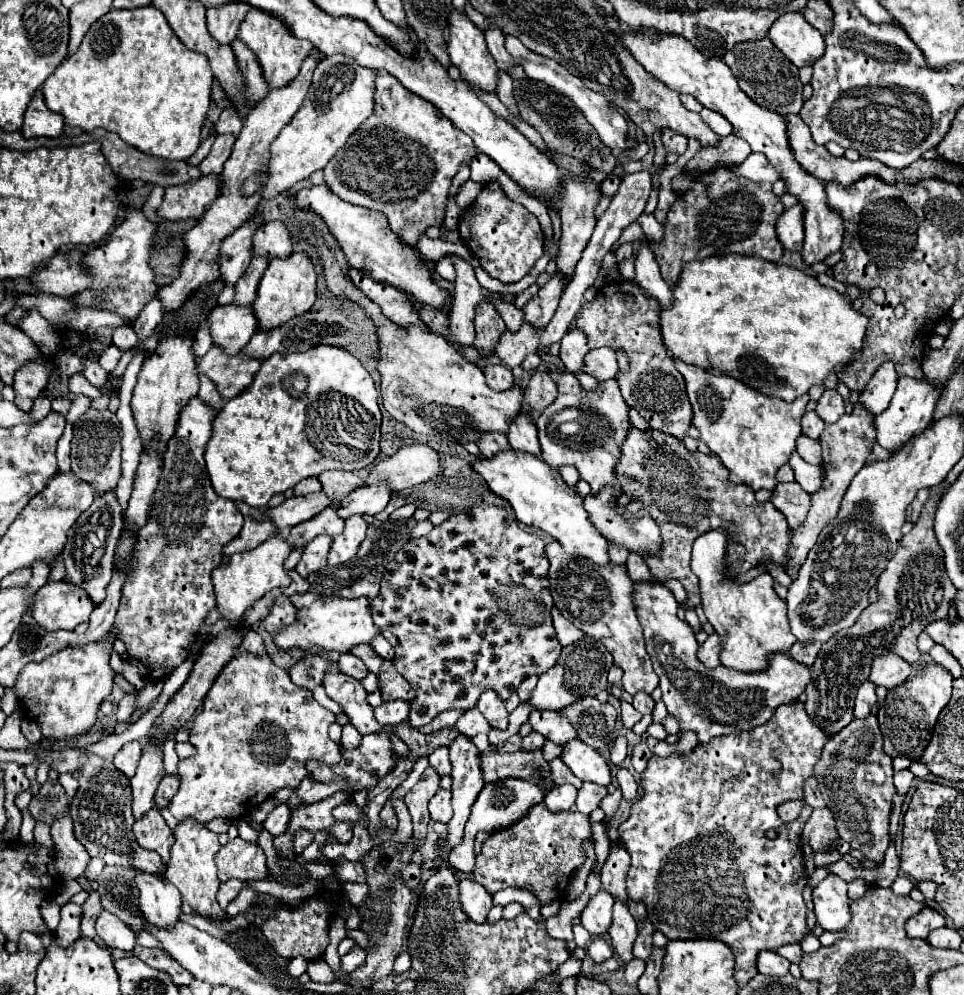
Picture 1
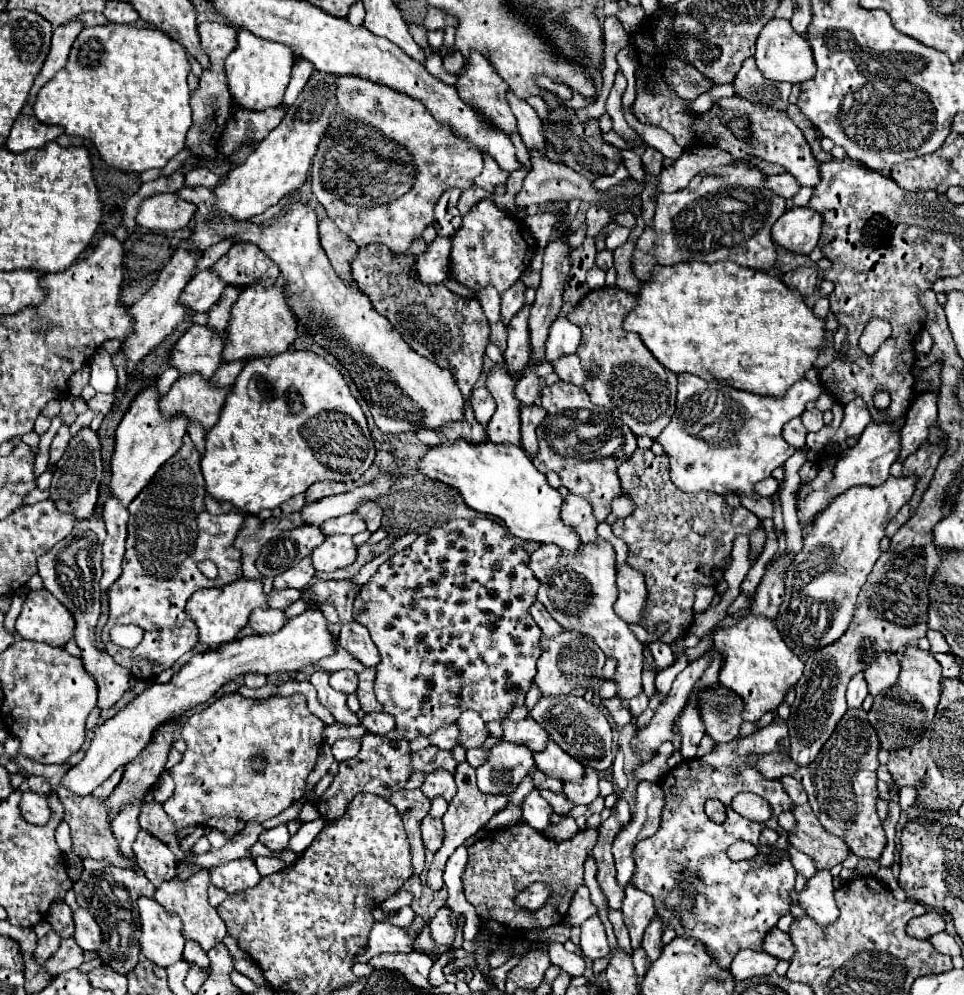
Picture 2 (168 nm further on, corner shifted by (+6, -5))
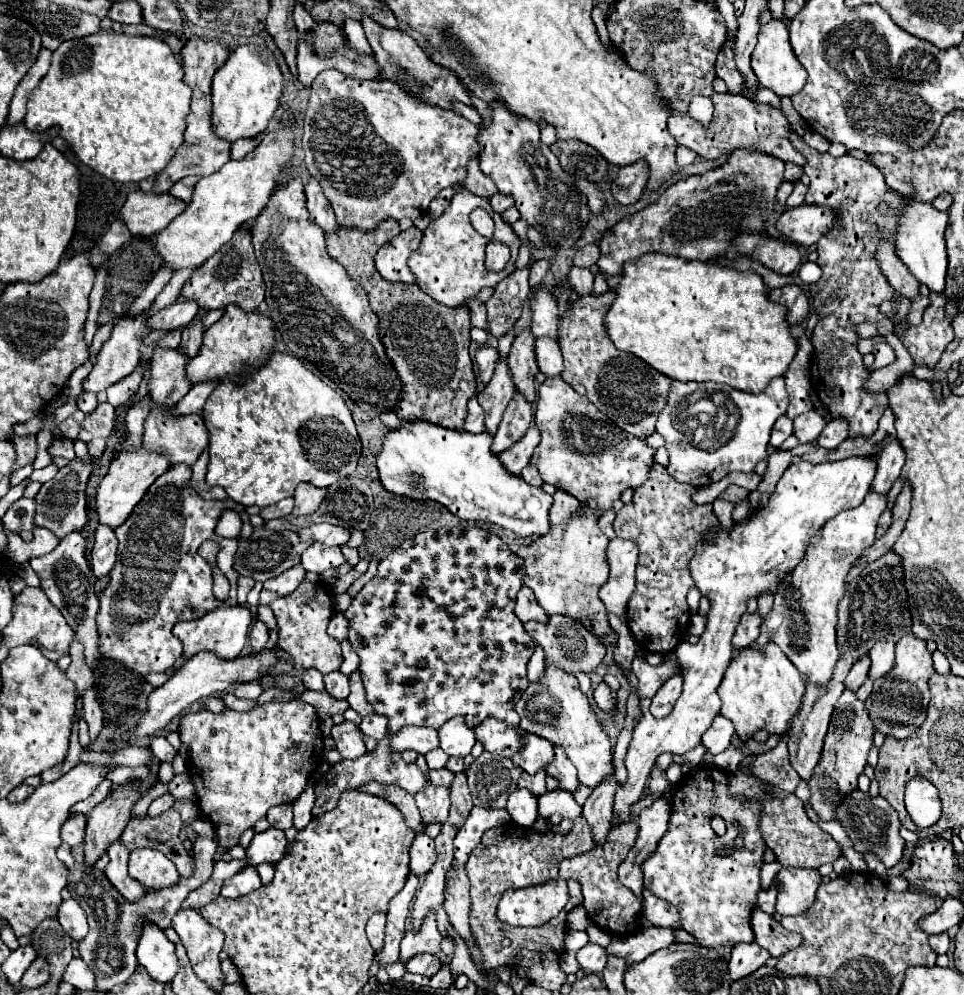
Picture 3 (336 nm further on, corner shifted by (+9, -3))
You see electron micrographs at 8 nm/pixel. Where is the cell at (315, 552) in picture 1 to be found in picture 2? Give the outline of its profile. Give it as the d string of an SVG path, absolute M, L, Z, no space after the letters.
M304 557L298 565L290 567L288 571L284 571L282 575L278 575L274 579L274 587L276 589L286 589L286 587L294 587L294 589L304 589L314 577L314 567L312 567L312 559Z

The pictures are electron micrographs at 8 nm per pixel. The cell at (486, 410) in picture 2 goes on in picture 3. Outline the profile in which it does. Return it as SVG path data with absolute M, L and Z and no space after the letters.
M473 397L467 405L467 417L465 417L465 423L463 423L463 429L467 433L483 433L483 409L477 401L477 397Z

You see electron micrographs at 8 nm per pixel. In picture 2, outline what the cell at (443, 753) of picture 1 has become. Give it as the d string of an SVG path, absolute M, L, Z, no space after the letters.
M438 769L438 771L428 773L420 789L426 793L428 799L434 799L434 797L442 795L446 801L450 801L456 795L454 777L448 771L444 771L444 769Z

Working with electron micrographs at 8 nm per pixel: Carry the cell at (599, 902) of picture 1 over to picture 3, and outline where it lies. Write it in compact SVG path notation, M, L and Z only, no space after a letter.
M587 943L583 949L577 951L577 961L581 965L581 969L585 973L595 973L599 975L603 969L605 969L605 963L607 963L607 953L603 947L599 945L593 945L593 943Z

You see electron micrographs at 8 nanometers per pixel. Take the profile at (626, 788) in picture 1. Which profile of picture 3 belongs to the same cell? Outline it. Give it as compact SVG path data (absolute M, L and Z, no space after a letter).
M625 823L619 827L613 827L603 849L595 849L595 851L583 853L579 857L563 859L559 863L559 877L575 879L581 885L581 891L585 897L583 907L585 907L587 915L591 917L591 921L613 937L627 937L627 935L633 935L643 929L639 923L641 915L643 915L641 899L617 879L617 867L625 861L631 845L635 845L637 833L639 833L637 823Z

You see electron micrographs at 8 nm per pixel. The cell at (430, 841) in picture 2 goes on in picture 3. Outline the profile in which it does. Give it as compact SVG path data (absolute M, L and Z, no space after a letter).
M417 833L417 837L415 837L409 853L411 853L411 861L409 861L409 873L411 875L421 877L435 863L435 843L425 833Z

